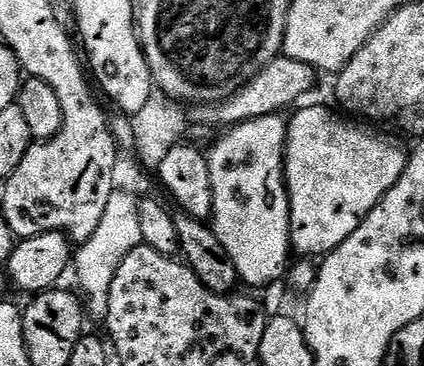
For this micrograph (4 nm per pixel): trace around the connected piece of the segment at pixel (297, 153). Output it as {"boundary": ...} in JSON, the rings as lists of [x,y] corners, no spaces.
{"boundary":[[[308,105],[301,107],[306,109],[298,108],[292,114],[294,117],[290,119],[289,129],[287,128],[285,133],[285,185],[289,189],[289,244],[294,254],[302,253],[305,257],[321,259],[333,249],[338,249],[359,228],[365,216],[380,203],[383,195],[387,195],[387,191],[395,187],[395,183],[405,170],[407,149],[396,141],[398,140],[396,136],[372,124],[350,119],[340,112],[332,113],[325,105]]]}

